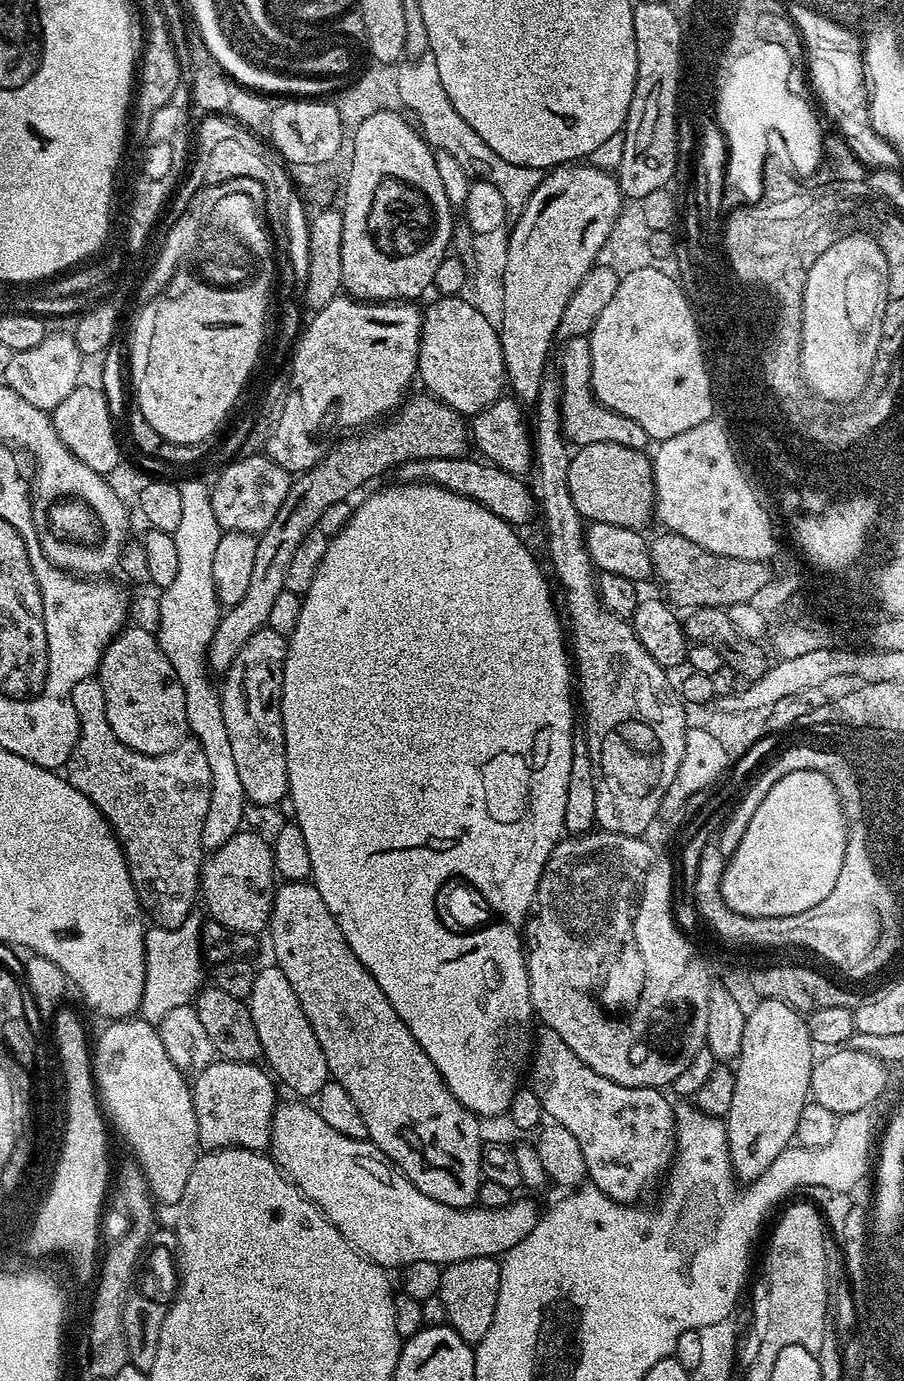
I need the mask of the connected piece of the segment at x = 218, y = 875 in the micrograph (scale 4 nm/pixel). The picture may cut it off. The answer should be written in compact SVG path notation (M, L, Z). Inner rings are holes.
M241 830L235 832L226 843L215 849L205 859L204 867L200 869L198 877L198 896L204 899L204 908L211 919L221 923L234 932L247 932L260 934L267 929L268 919L272 913L272 903L276 897L278 877L274 858L272 857L272 846L267 839L263 840L256 832Z

